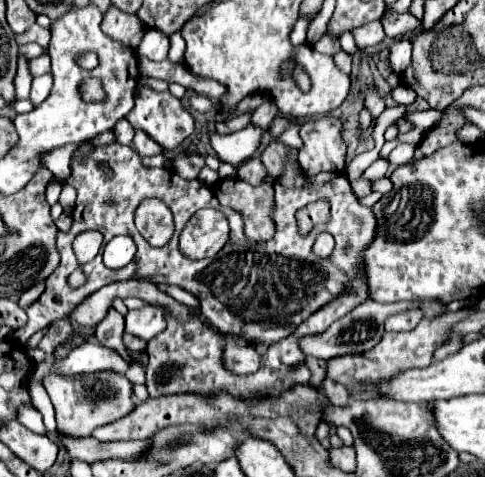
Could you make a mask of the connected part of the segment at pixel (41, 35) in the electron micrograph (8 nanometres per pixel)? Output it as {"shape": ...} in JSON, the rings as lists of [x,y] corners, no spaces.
{"shape":[[[32,24],[26,32],[16,34],[16,42],[18,42],[20,46],[22,46],[22,44],[28,44],[28,42],[38,42],[42,48],[48,48],[48,42],[50,42],[50,30],[40,28],[38,24]]]}

